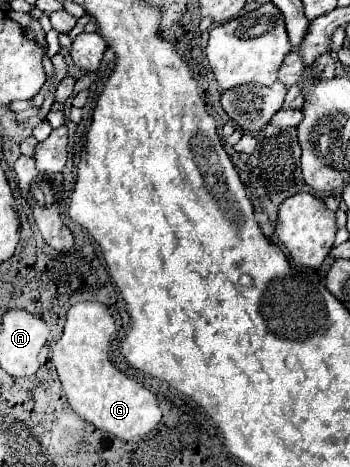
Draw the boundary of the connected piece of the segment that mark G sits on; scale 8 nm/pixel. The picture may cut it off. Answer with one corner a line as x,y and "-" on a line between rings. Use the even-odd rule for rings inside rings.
79,302
67,312
65,330
53,348
51,362
57,370
63,392
69,398
69,406
81,418
109,434
119,436
121,440
131,440
149,434
161,422
161,410
155,396
147,388
111,366
108,354
113,332
113,316
103,304

